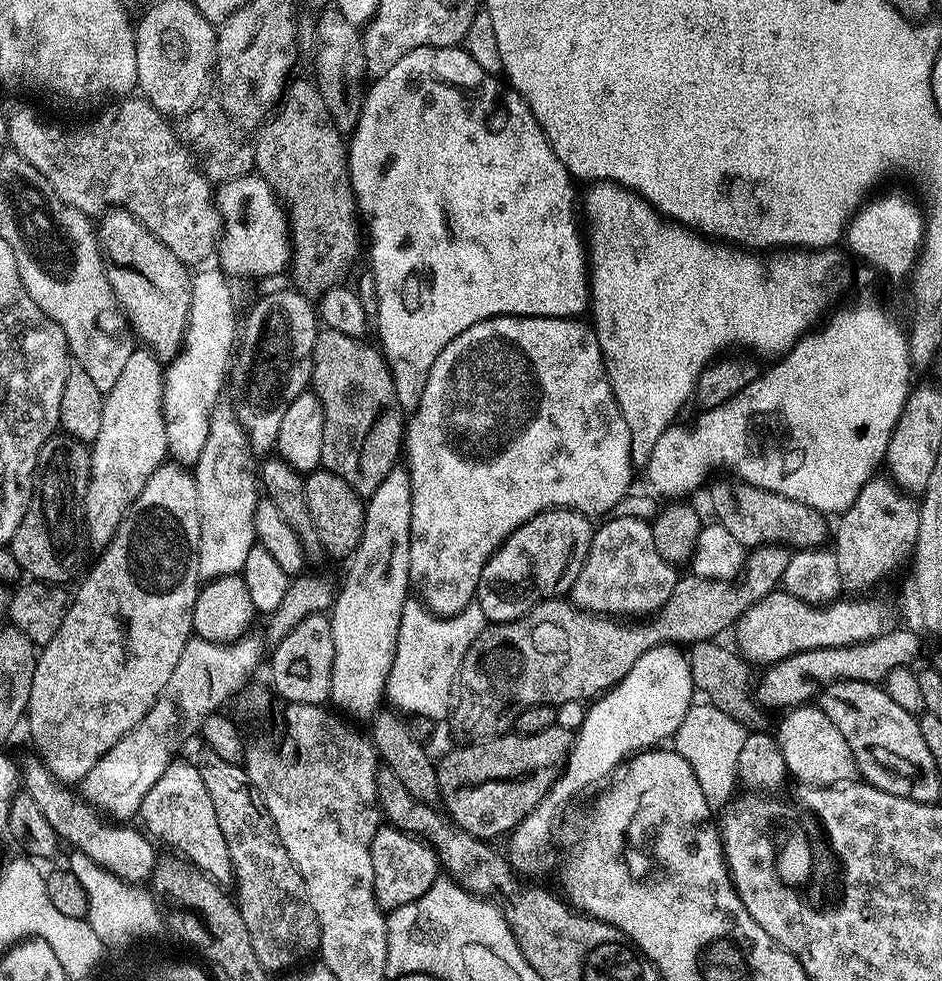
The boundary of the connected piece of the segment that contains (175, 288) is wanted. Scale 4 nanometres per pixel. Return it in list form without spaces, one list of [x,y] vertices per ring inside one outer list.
[[[112,210],[100,222],[98,239],[108,269],[108,281],[116,301],[120,303],[120,309],[128,318],[135,339],[162,362],[172,361],[184,347],[188,331],[193,273],[188,265],[130,213]]]

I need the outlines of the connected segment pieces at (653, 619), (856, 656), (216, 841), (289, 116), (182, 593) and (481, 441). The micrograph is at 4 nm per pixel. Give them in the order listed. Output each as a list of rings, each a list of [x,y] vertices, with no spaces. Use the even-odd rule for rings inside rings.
[[[764,544],[747,553],[744,570],[735,580],[711,580],[691,574],[681,575],[670,594],[668,604],[659,612],[636,622],[621,622],[603,614],[593,614],[576,607],[564,598],[543,600],[524,616],[501,624],[489,623],[478,638],[466,650],[466,658],[454,689],[454,703],[450,713],[450,725],[469,741],[488,740],[491,736],[503,736],[515,729],[518,714],[526,706],[550,704],[559,706],[569,702],[588,702],[613,688],[619,680],[650,650],[659,644],[674,643],[691,646],[699,640],[716,640],[719,632],[733,627],[747,608],[754,606],[766,594],[781,587],[786,564],[792,552],[783,544]]]
[[[899,626],[893,627],[883,635],[866,642],[850,646],[834,646],[806,650],[793,656],[782,658],[776,664],[769,664],[760,677],[754,680],[754,700],[757,705],[768,708],[778,707],[787,710],[804,706],[811,698],[819,697],[822,689],[838,680],[870,680],[883,682],[890,670],[911,665],[912,659],[920,652],[920,640],[912,632]]]
[[[177,758],[172,761],[170,766],[166,766],[162,778],[158,778],[158,782],[154,782],[154,786],[150,786],[146,798],[142,798],[138,820],[143,831],[153,841],[159,842],[161,845],[164,843],[166,847],[173,848],[176,851],[173,853],[177,857],[193,864],[199,872],[206,873],[217,884],[228,886],[233,883],[230,846],[226,846],[226,838],[218,826],[218,814],[214,814],[214,802],[210,802],[210,790],[206,790],[206,782],[202,782],[202,774],[198,774],[198,770],[187,759]]]
[[[298,78],[291,79],[284,90],[283,98],[278,104],[276,111],[261,125],[257,131],[257,138],[254,139],[253,152],[255,154],[255,171],[267,181],[268,185],[276,192],[277,197],[285,204],[289,215],[290,239],[293,244],[293,259],[290,266],[290,273],[294,276],[293,284],[299,291],[309,298],[320,298],[325,292],[332,288],[338,288],[343,285],[346,280],[340,276],[340,268],[354,268],[357,258],[360,254],[360,232],[362,236],[362,228],[358,226],[360,223],[358,217],[358,205],[356,196],[353,194],[352,183],[349,178],[348,168],[348,149],[345,135],[337,128],[337,124],[330,117],[330,112],[326,107],[326,102],[322,99],[320,88],[311,80]]]
[[[165,462],[132,503],[116,536],[99,555],[100,561],[95,561],[79,581],[80,589],[71,597],[58,634],[39,649],[26,725],[40,751],[39,759],[62,784],[79,785],[114,742],[142,722],[162,694],[162,686],[174,674],[174,666],[178,666],[178,658],[182,658],[182,650],[193,635],[194,602],[202,587],[197,494],[195,475],[187,467]]]
[[[496,316],[494,319],[483,320],[475,324],[458,336],[454,342],[450,342],[450,346],[446,346],[446,350],[442,350],[442,354],[438,354],[438,358],[434,362],[434,366],[428,372],[428,381],[420,395],[420,405],[416,407],[416,411],[411,413],[410,419],[406,424],[406,469],[412,478],[413,488],[413,518],[410,521],[410,570],[411,583],[414,585],[414,592],[419,599],[424,601],[429,609],[436,616],[453,616],[462,610],[466,610],[468,604],[473,603],[476,599],[476,587],[482,578],[482,570],[486,566],[486,562],[492,555],[499,550],[502,542],[510,534],[514,534],[514,530],[518,530],[518,526],[522,526],[526,522],[530,522],[530,518],[534,518],[543,512],[549,512],[552,508],[573,508],[576,512],[583,512],[589,518],[603,517],[612,506],[621,502],[624,496],[627,496],[632,484],[632,468],[634,469],[634,461],[632,459],[632,435],[630,434],[630,426],[626,426],[626,418],[622,418],[622,410],[618,406],[618,402],[614,398],[614,390],[610,378],[604,369],[604,355],[600,349],[600,343],[596,337],[595,331],[591,327],[584,325],[585,321],[580,318],[569,318],[562,320],[560,318],[550,318],[549,316]]]

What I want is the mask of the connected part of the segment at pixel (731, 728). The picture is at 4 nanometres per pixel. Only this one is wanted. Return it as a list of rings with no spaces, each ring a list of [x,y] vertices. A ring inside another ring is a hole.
[[[693,702],[690,710],[686,710],[686,718],[682,718],[682,726],[678,726],[674,737],[674,750],[679,756],[686,758],[686,762],[690,762],[698,778],[698,786],[702,786],[708,803],[723,806],[733,797],[738,784],[735,779],[720,780],[720,772],[736,772],[738,754],[742,754],[746,728],[731,712],[724,712],[711,702],[703,703]]]

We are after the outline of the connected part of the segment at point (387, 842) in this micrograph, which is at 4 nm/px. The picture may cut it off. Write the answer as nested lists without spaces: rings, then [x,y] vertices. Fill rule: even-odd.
[[[382,826],[374,834],[374,842],[370,846],[370,862],[374,862],[374,894],[376,895],[376,901],[385,910],[406,906],[406,902],[414,902],[418,898],[422,898],[422,894],[426,894],[426,890],[430,890],[430,886],[434,886],[434,882],[442,872],[440,859],[436,857],[436,851],[432,849],[431,845],[391,826]]]

